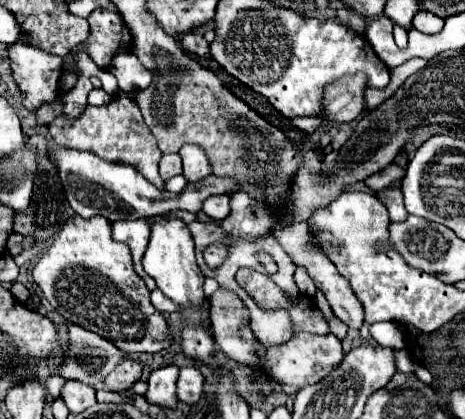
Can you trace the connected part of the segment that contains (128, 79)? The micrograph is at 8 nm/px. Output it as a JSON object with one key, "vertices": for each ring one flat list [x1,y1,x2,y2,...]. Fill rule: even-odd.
{"vertices":[[130,52,118,54,116,58,112,58,112,64,108,66,108,70,116,76,120,90,126,94,130,94,132,90,142,90,152,82,152,74]]}

